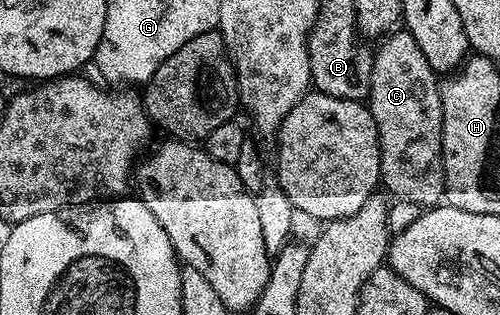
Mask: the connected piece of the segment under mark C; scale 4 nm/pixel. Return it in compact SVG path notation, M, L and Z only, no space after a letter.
M405 29L391 32L380 44L380 49L374 53L368 108L380 139L381 184L395 198L416 202L426 209L434 208L443 200L446 184L443 175L443 103L440 81L410 32Z

